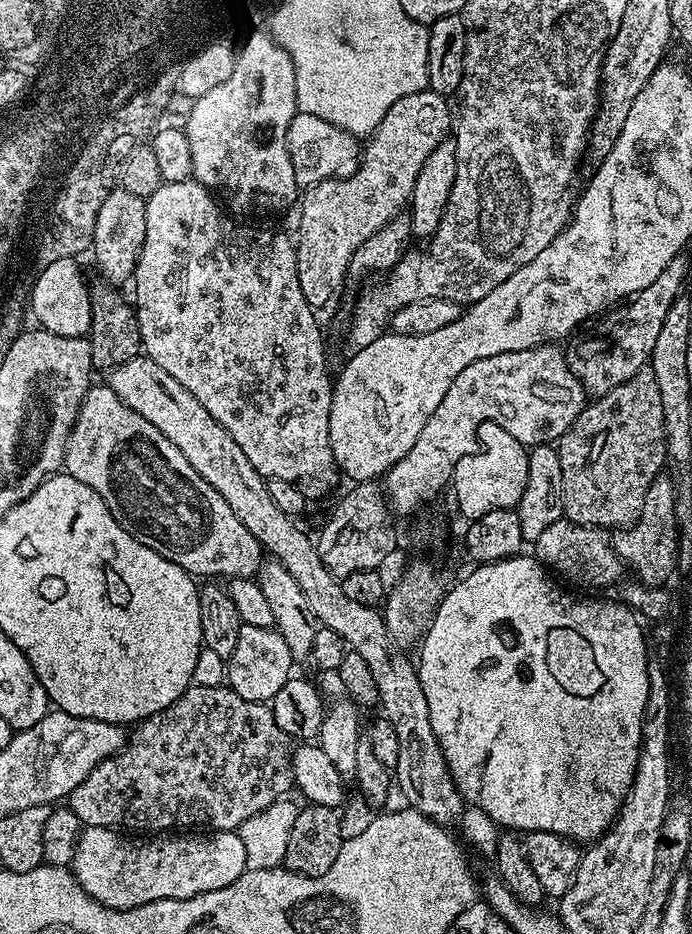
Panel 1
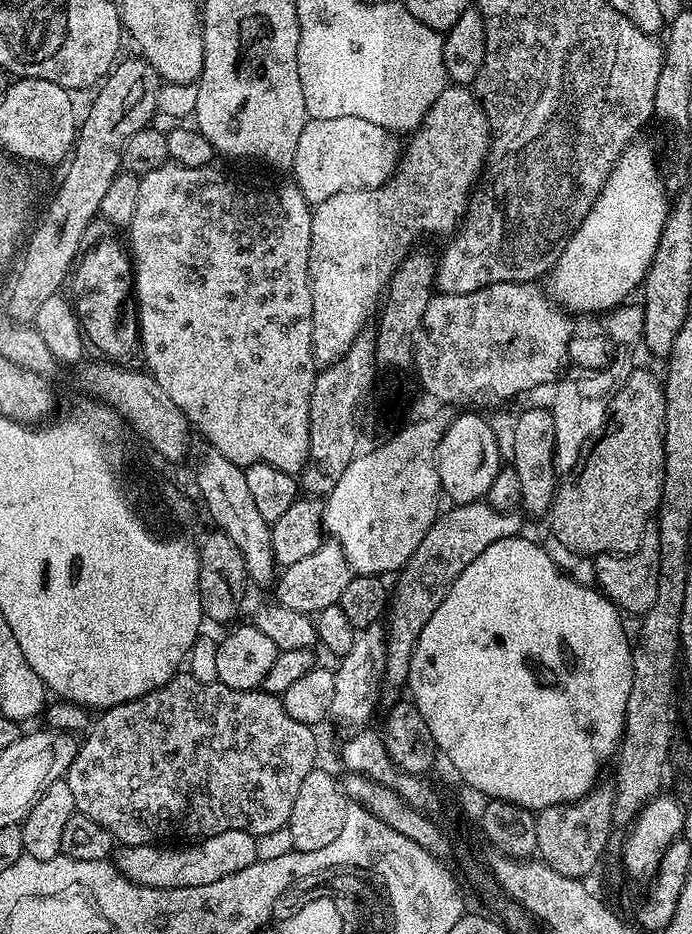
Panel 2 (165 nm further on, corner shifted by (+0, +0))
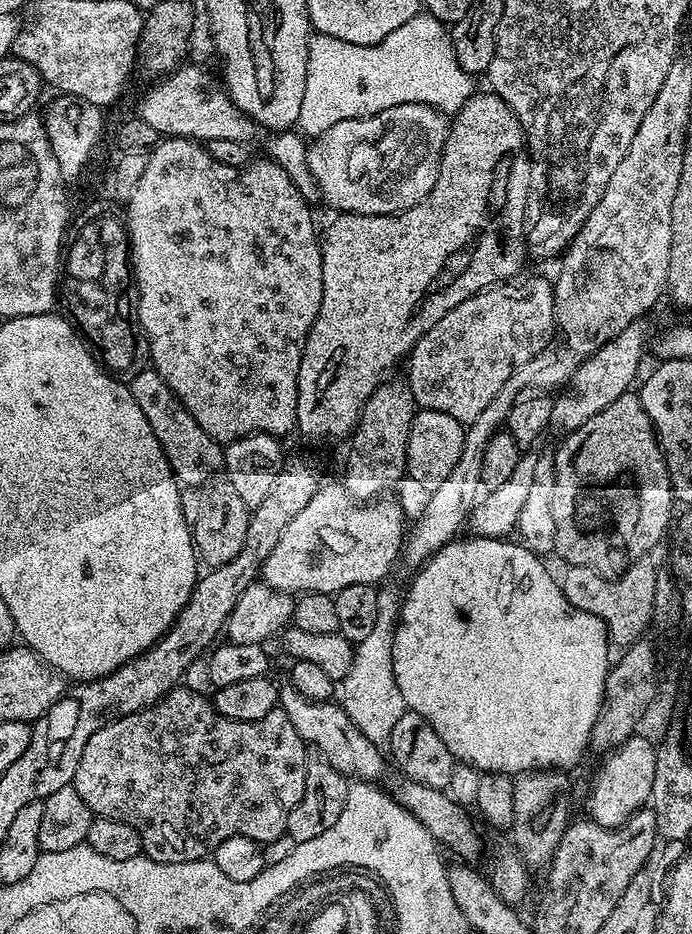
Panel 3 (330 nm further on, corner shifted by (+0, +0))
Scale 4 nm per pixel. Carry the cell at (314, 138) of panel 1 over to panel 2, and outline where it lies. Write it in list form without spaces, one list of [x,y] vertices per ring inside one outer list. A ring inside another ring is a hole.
[[[347,116],[309,119],[302,130],[302,138],[298,138],[298,150],[294,154],[290,172],[312,206],[321,204],[326,198],[344,192],[347,188],[377,188],[394,174],[396,164],[400,160],[402,144],[396,140],[399,139],[393,133],[387,132],[382,126],[374,126],[374,122],[366,122],[366,118]]]

